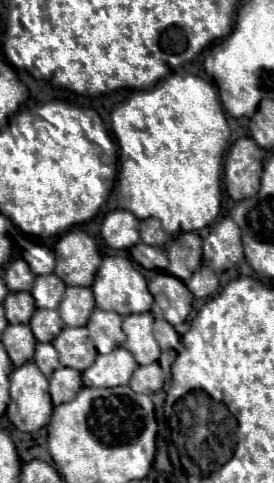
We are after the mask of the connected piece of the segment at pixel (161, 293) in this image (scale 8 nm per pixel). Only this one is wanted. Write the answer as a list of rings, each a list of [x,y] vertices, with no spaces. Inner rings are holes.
[[[161,272],[149,282],[149,292],[155,298],[151,308],[151,314],[155,318],[163,318],[173,326],[185,322],[191,312],[193,294],[179,278]]]

